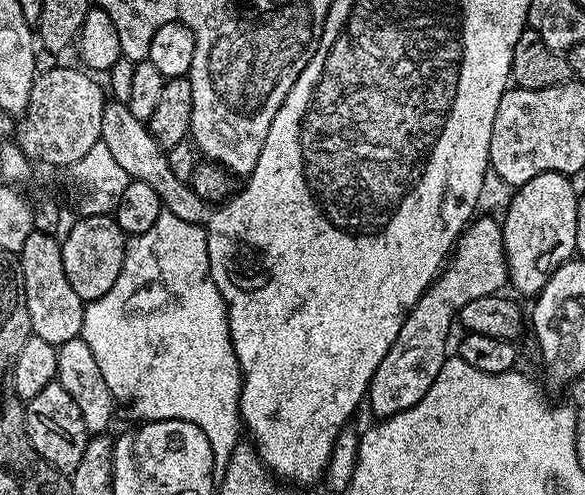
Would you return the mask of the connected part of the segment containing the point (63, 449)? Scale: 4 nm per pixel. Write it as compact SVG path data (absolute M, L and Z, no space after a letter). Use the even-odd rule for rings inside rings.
M51 381L49 385L42 387L42 391L38 395L34 395L34 399L26 402L24 422L34 451L38 451L38 455L42 455L42 459L46 459L46 463L50 463L65 475L71 474L72 469L78 467L78 459L82 459L82 451L86 451L86 443L90 434L86 423L82 423L82 411L78 411L74 399L70 399L66 387L62 387L59 381Z

